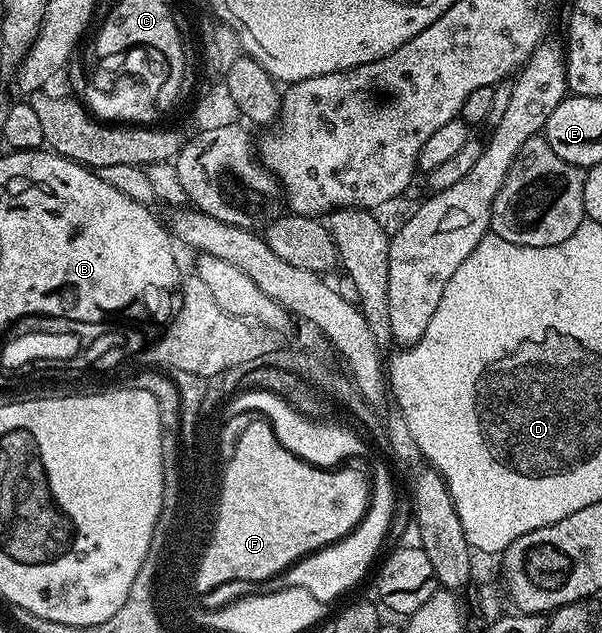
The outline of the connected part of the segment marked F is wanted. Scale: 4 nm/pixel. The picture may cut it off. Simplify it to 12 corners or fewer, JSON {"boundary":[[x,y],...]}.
{"boundary":[[267,419],[225,469],[197,592],[261,582],[351,534],[368,476]]}

